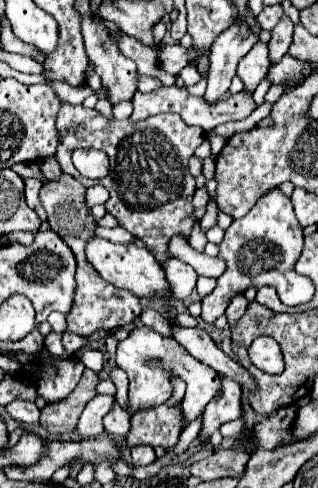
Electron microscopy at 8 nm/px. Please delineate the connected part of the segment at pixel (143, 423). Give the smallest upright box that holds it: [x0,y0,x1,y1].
[123,377,185,448]

